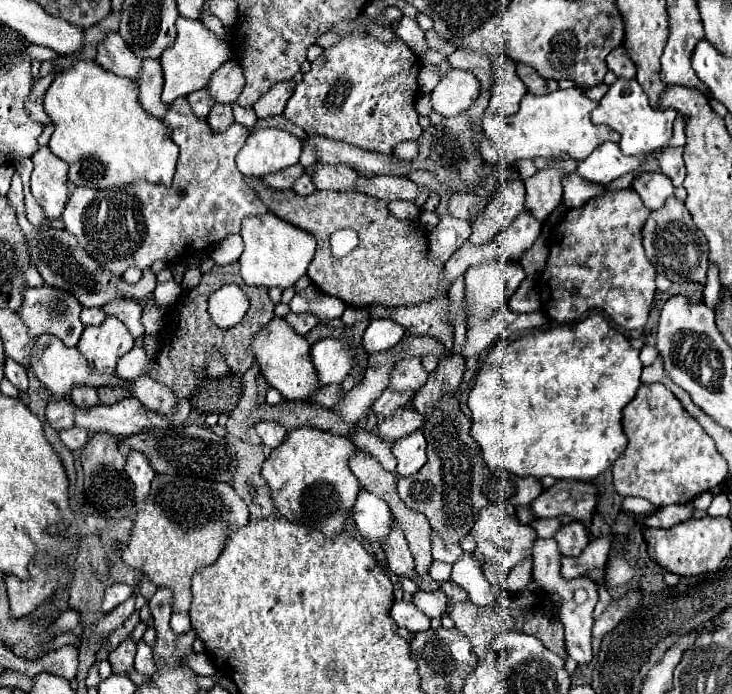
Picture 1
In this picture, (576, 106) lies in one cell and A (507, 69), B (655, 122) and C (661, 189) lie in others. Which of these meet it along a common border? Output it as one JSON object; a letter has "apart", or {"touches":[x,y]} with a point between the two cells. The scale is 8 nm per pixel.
{"A":{"touches":[519,103]},"B":{"touches":[603,123]},"C":"apart"}

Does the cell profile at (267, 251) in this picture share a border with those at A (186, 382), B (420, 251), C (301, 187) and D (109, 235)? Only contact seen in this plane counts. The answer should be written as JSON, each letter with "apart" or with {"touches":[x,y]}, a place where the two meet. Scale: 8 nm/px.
{"A":{"touches":[243,279]},"B":{"touches":[301,228]},"C":"apart","D":{"touches":[250,216]}}

